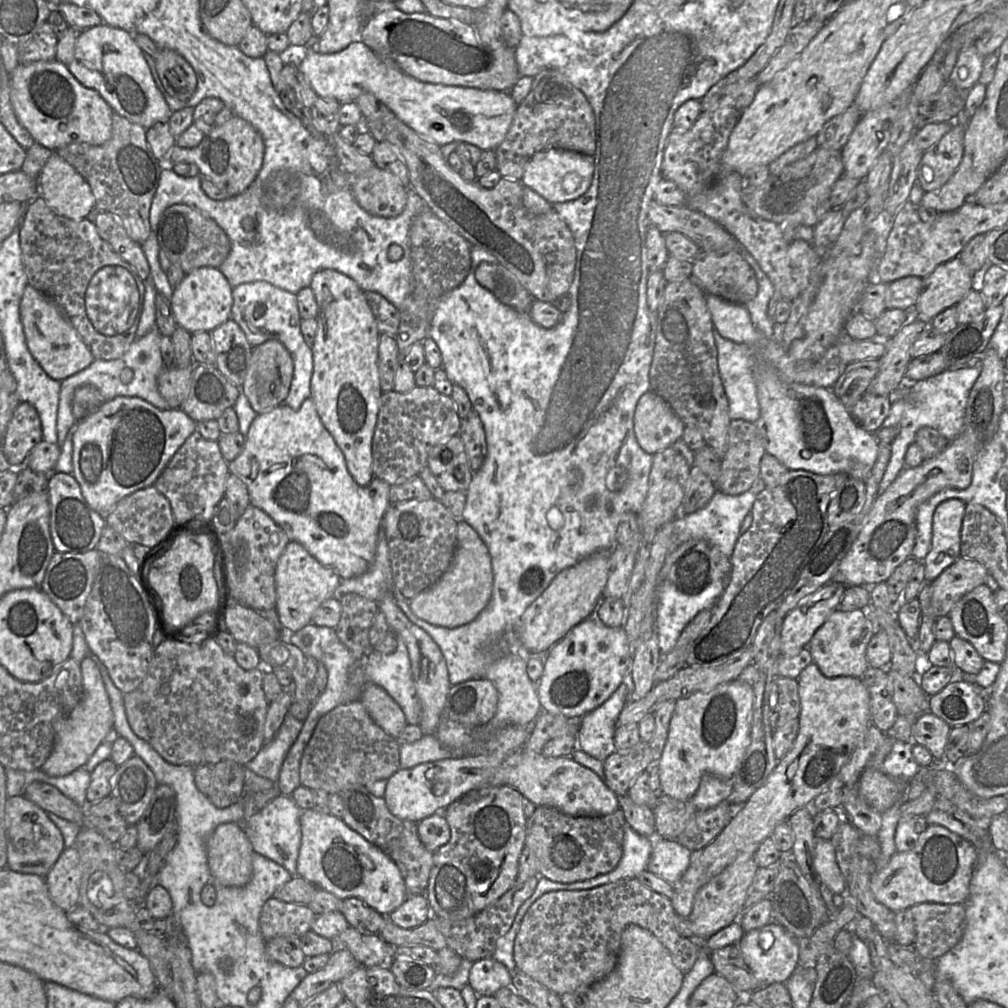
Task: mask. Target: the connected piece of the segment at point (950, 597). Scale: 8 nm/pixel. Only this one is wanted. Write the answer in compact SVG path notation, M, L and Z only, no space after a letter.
M960 556L931 583L933 616L947 616L965 594L985 583L987 575L982 564Z

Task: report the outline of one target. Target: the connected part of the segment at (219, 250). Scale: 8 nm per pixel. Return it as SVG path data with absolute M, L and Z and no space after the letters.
M173 204L162 212L156 237L160 249L185 274L200 267L219 268L231 250L230 240L223 229L204 213L185 204Z

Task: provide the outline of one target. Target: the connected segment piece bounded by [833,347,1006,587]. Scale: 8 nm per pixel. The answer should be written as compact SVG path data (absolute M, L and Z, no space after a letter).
M988 347L981 362L982 371L968 396L961 434L935 457L924 460L917 467L905 466L886 491L877 496L858 537L842 559L833 581L846 587L859 585L871 587L886 582L893 571L912 555L918 507L944 489L962 490L970 486L974 462L984 445L997 432L999 418L1005 411L1004 361L994 348Z

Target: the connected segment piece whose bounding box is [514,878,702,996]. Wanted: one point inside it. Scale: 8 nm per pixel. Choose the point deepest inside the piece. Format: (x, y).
(568, 939)

